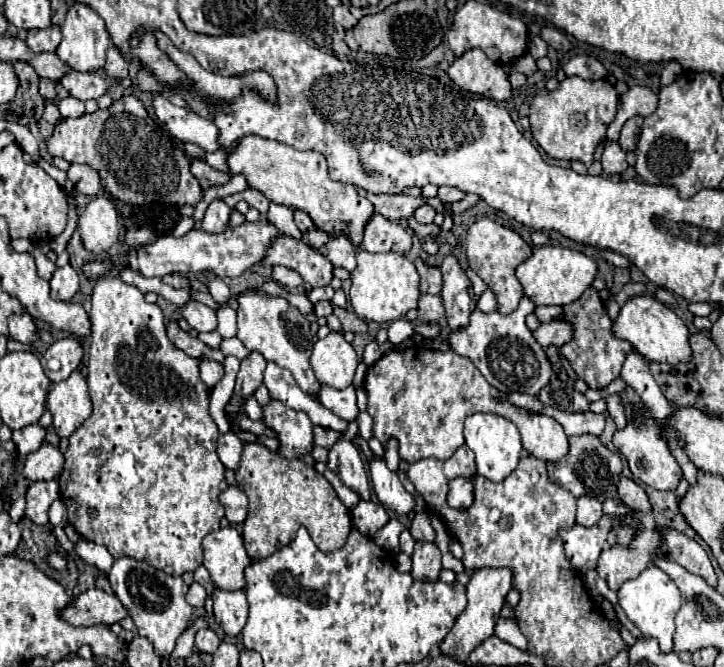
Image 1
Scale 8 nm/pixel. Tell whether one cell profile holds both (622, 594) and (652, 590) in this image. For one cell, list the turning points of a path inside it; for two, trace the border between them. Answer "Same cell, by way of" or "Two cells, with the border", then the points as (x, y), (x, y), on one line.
Same cell, by way of (638, 599)

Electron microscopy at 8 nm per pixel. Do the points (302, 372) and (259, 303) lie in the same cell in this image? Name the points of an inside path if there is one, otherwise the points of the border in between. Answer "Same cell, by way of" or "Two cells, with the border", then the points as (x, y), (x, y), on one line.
Same cell, by way of (300, 372), (296, 363), (259, 323)

